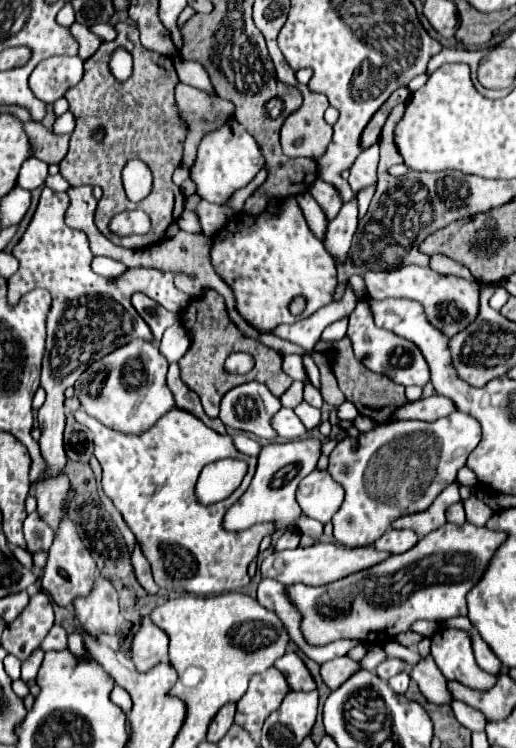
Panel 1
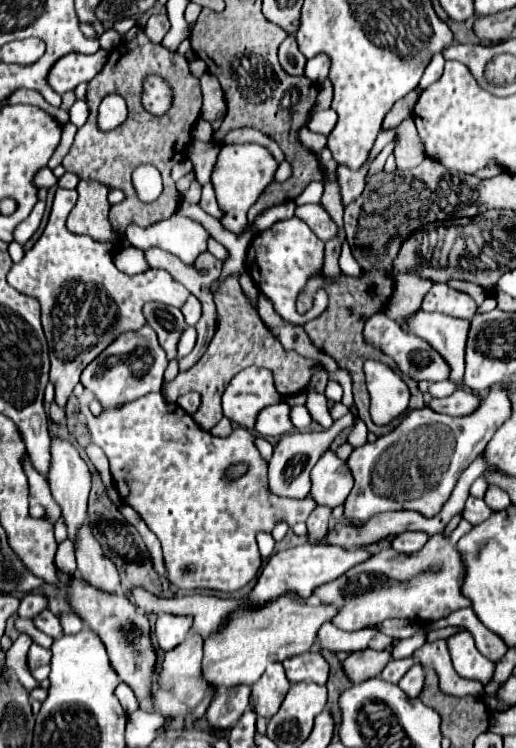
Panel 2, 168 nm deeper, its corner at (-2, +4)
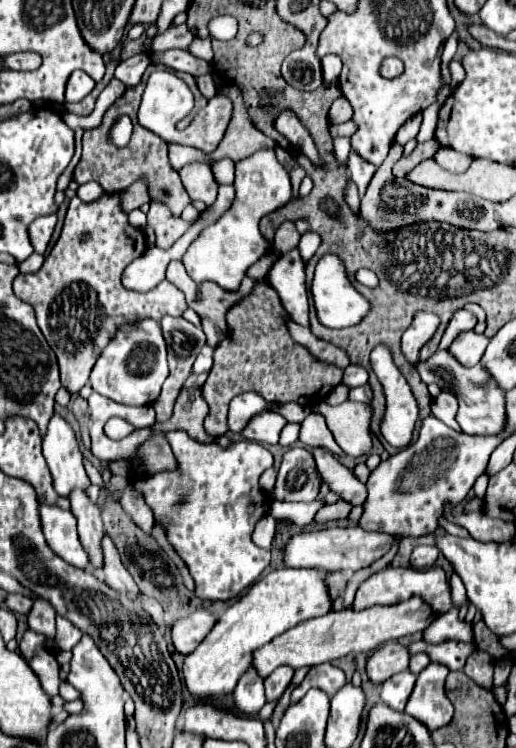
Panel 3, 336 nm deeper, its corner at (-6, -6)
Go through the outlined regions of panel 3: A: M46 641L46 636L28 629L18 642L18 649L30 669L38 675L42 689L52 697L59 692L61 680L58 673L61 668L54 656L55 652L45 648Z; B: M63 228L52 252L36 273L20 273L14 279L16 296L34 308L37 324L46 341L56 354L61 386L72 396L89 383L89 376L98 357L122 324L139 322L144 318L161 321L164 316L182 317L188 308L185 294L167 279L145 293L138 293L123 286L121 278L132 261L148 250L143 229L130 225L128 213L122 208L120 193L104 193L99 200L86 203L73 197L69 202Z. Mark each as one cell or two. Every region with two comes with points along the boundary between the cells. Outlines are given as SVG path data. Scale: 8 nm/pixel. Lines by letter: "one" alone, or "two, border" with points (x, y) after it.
A: one
B: one

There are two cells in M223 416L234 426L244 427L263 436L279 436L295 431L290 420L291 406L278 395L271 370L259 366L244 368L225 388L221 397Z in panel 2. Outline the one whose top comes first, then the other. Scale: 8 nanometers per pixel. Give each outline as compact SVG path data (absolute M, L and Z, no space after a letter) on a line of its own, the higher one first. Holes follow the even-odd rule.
M250 366L232 378L221 397L221 406L223 416L234 426L255 432L258 413L283 400L275 388L272 371Z
M285 400L263 408L261 412L258 413L255 432L265 437L281 437L284 434L295 431L295 426L293 426L290 420L290 412L291 406L289 406Z

